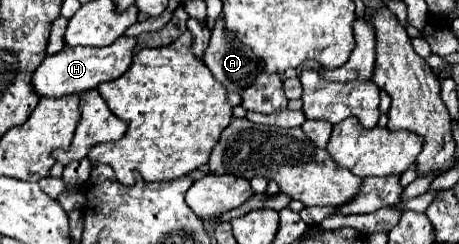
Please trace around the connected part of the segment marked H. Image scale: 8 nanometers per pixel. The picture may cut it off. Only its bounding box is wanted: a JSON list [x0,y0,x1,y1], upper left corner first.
[32,37,136,97]

